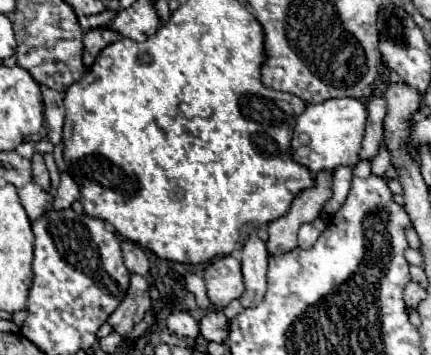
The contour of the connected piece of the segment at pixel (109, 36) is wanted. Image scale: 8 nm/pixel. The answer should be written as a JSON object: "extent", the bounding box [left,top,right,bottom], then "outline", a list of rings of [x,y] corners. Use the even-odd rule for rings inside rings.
{"extent":[82,28,122,68],"outline":[[[92,28],[88,30],[88,34],[84,36],[84,54],[82,54],[82,60],[84,60],[84,66],[90,68],[96,60],[96,56],[112,42],[120,40],[122,36],[114,30],[108,30],[108,28]]]}

